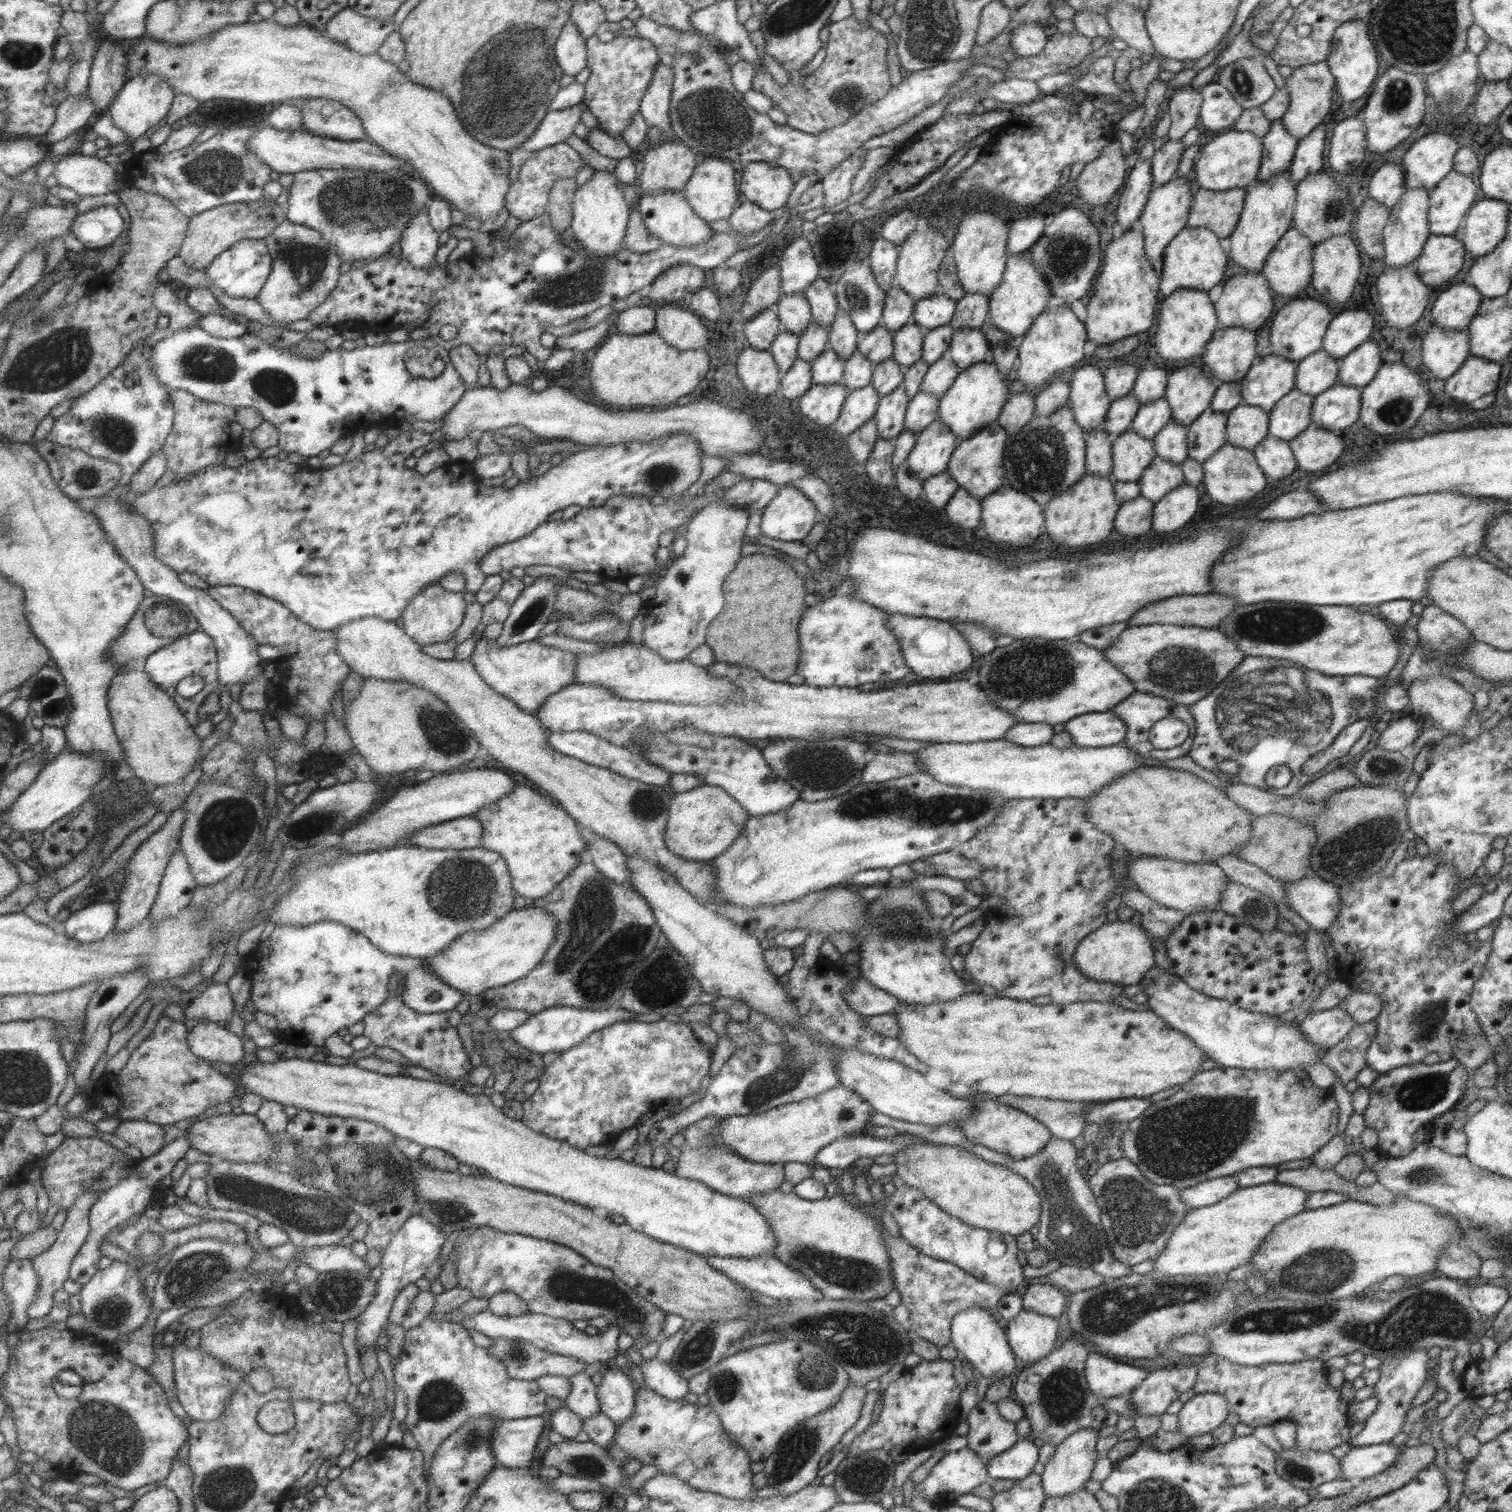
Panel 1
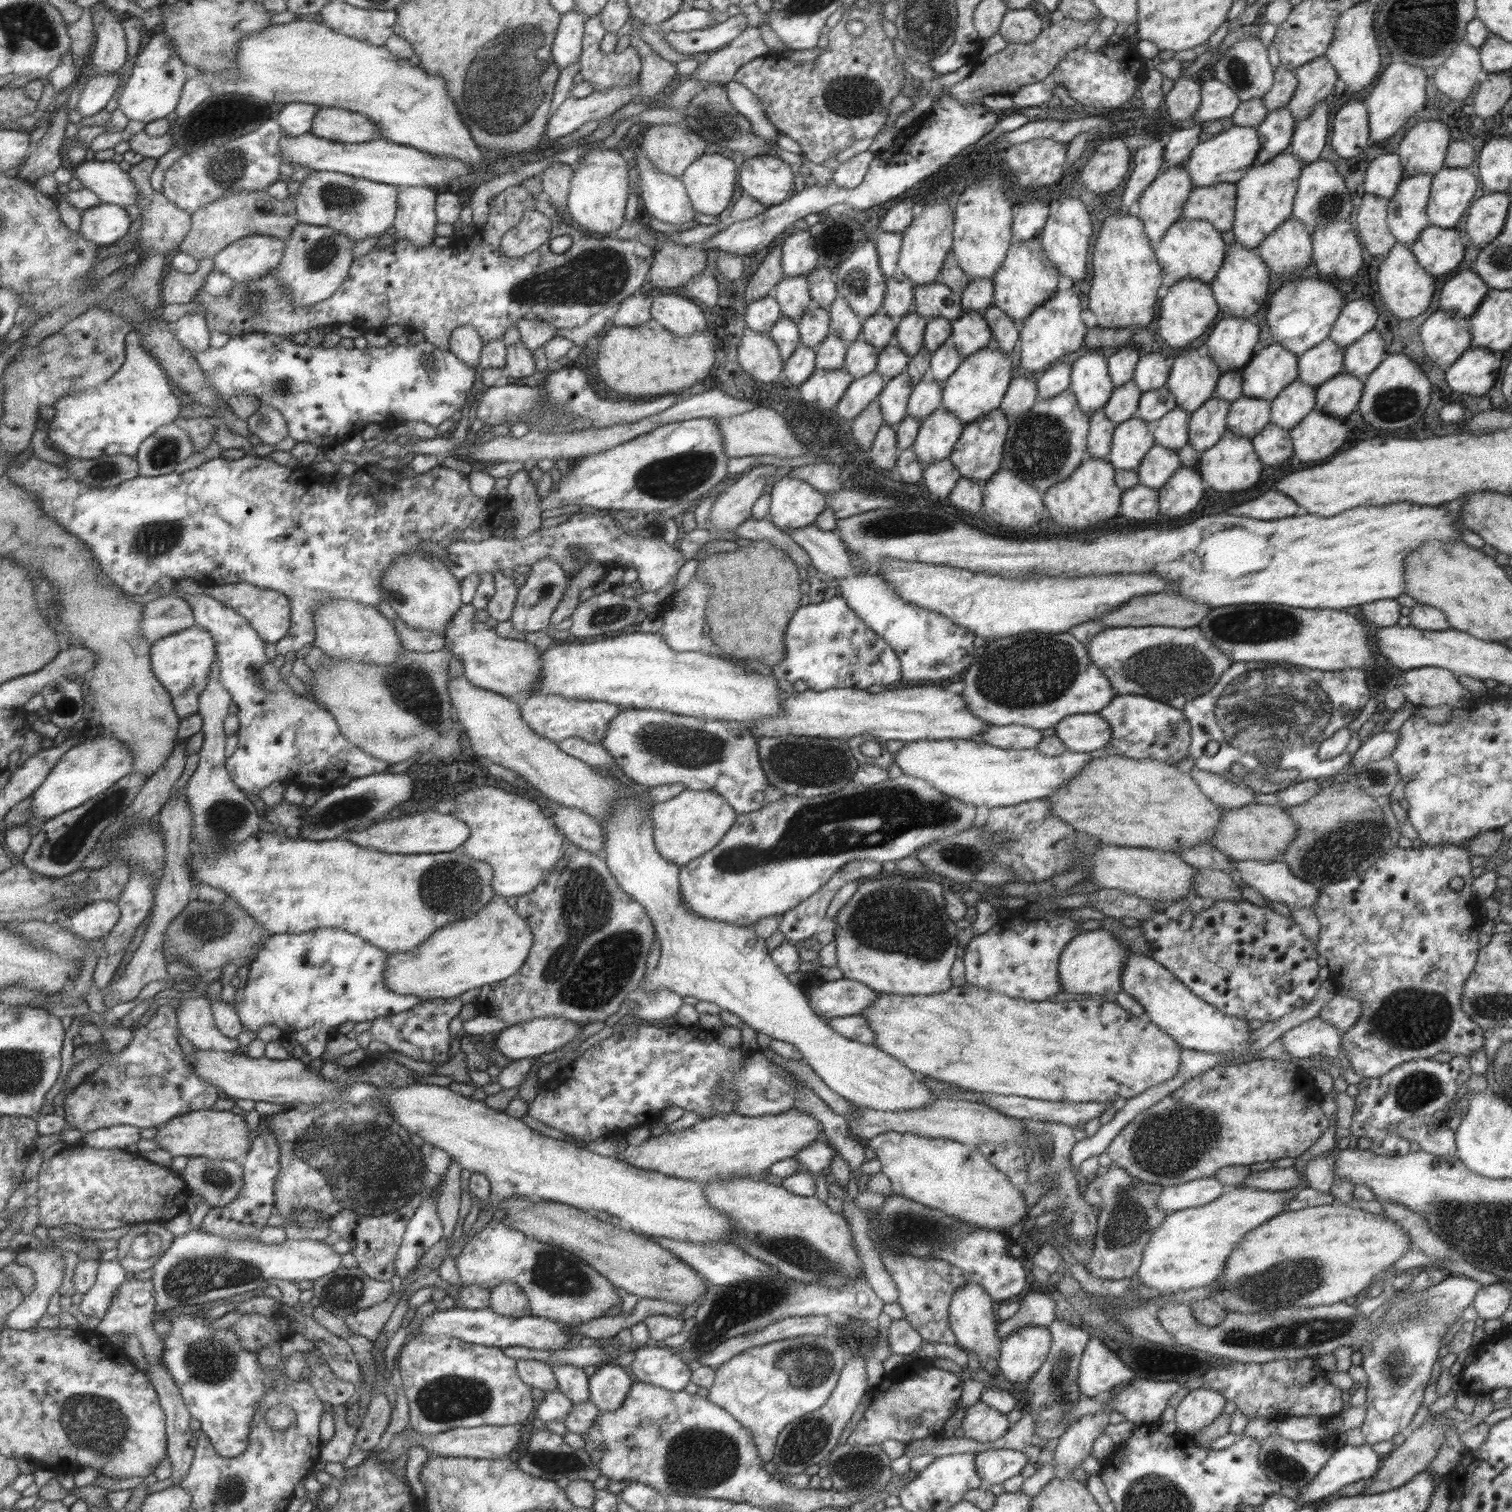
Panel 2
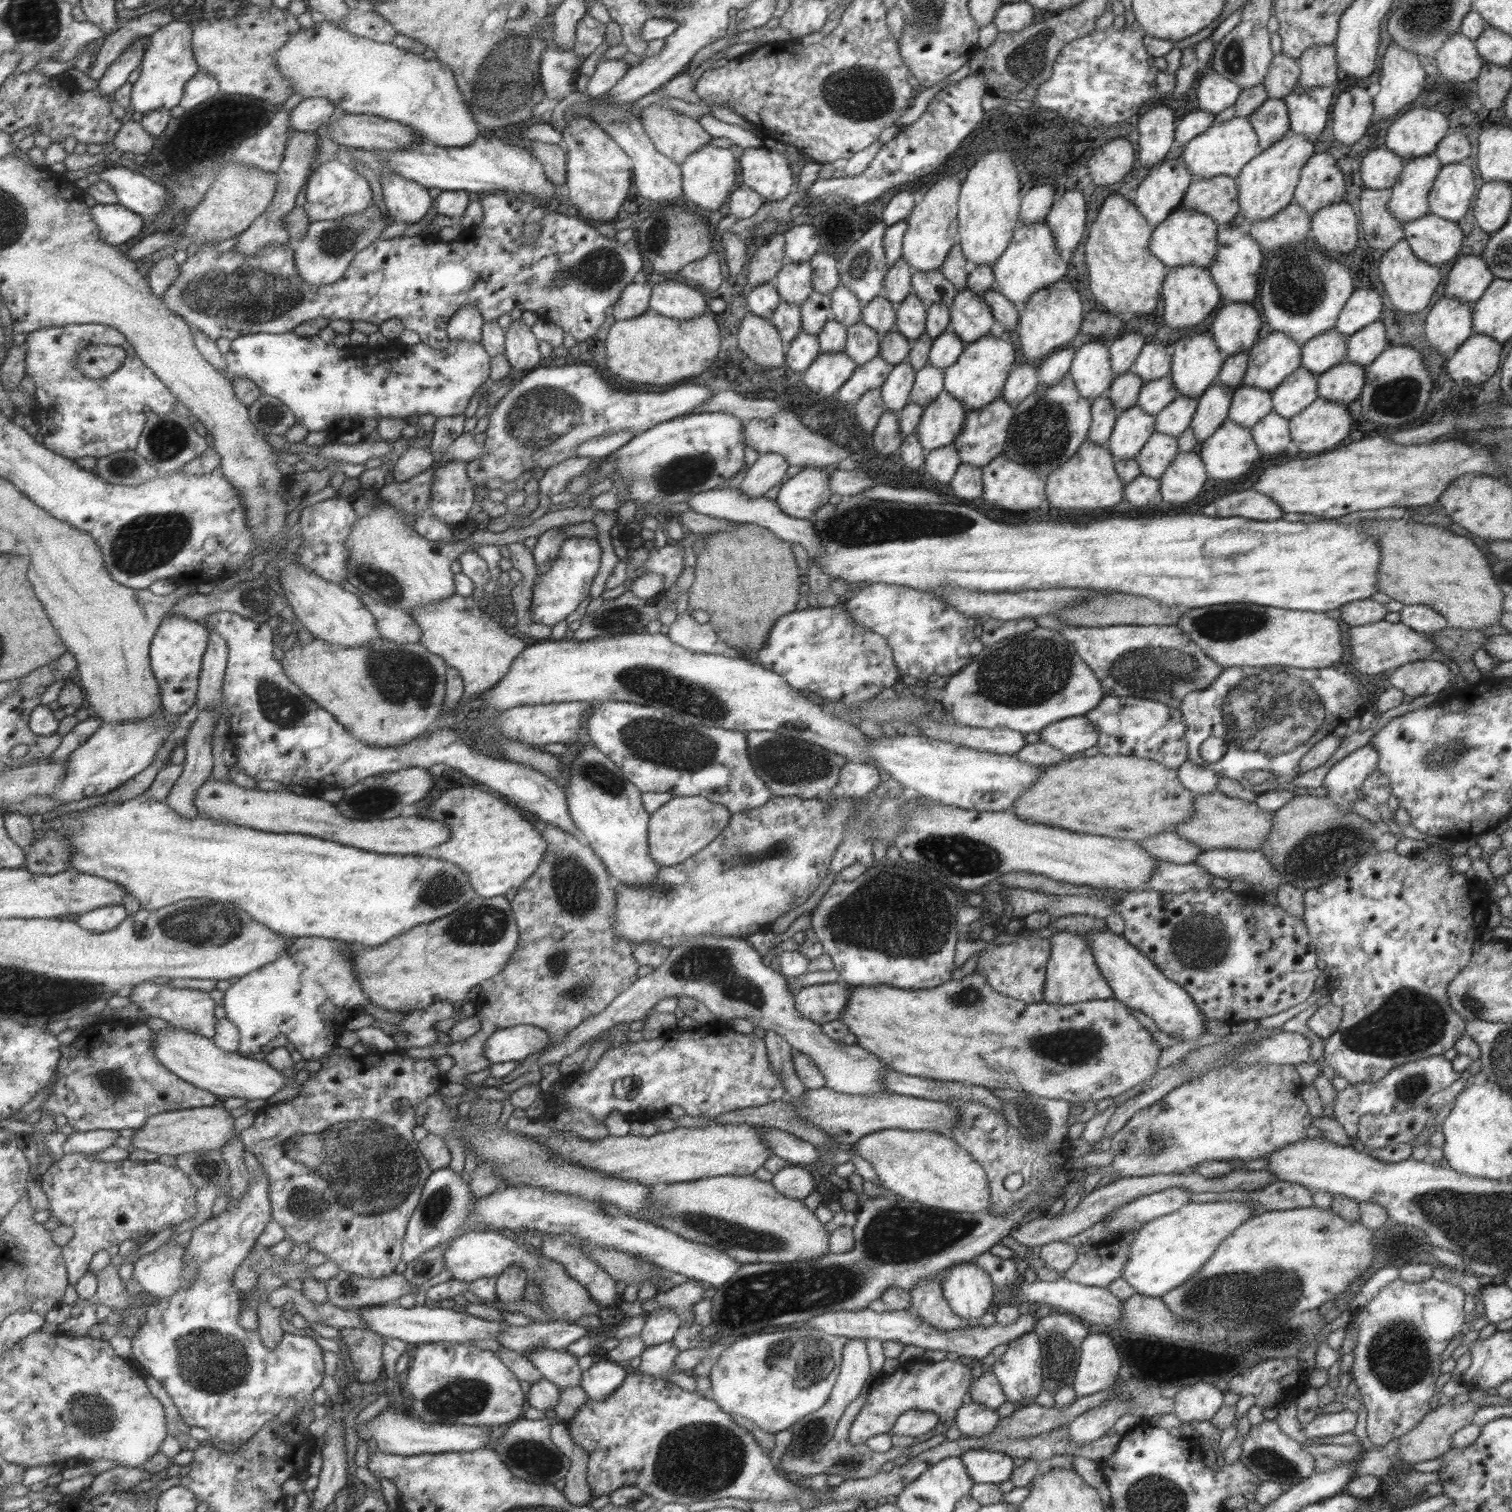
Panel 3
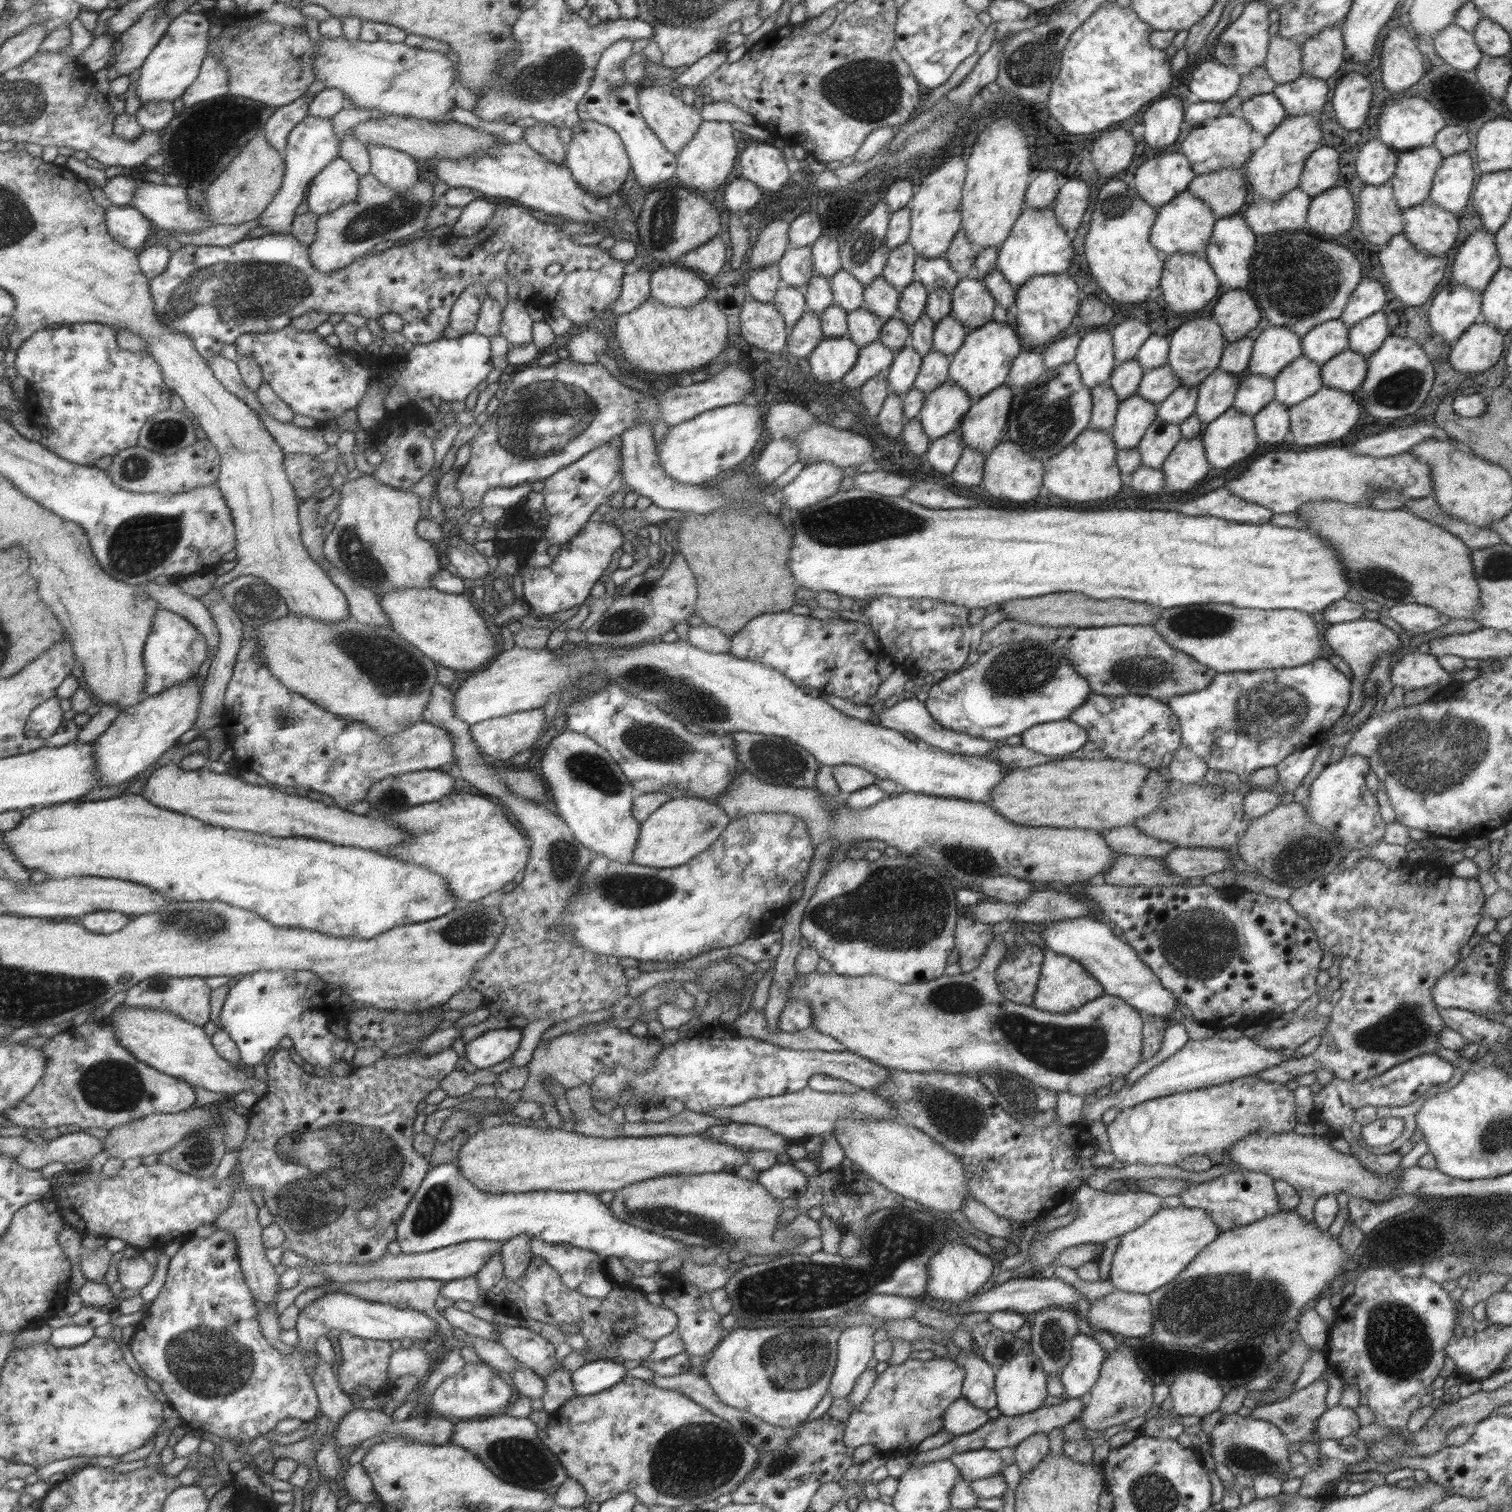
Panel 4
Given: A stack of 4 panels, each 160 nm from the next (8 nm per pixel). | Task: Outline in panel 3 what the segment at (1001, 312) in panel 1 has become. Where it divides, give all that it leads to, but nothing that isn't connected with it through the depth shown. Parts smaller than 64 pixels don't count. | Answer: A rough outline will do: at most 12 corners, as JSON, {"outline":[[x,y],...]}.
{"outline":[[1045,220],[1017,222],[991,265],[1013,305],[1066,279]]}

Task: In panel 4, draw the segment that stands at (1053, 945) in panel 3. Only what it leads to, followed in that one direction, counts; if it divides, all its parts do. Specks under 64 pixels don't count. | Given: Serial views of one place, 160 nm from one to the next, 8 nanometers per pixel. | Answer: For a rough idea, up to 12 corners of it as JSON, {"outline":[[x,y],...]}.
{"outline":[[1003,926],[1043,948],[1032,1007],[1071,1013],[1104,992],[1078,962],[1028,928]]}

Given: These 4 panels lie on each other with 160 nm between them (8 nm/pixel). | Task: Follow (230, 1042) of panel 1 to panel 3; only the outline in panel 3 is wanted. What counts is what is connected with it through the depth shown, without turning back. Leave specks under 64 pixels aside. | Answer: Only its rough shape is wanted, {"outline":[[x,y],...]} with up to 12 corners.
{"outline":[[147,981],[129,995],[149,1017],[214,1038],[216,1003]]}

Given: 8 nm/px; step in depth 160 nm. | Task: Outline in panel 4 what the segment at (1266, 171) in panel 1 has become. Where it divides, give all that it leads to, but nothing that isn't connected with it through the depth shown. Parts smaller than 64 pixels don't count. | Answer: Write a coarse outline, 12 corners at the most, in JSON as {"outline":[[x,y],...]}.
{"outline":[[1271,93],[1241,101],[1239,114],[1263,137],[1286,117]]}

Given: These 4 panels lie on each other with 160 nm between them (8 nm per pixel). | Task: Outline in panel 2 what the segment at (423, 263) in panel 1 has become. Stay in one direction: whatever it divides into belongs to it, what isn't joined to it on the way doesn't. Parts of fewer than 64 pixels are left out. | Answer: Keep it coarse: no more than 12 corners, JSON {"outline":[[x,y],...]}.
{"outline":[[395,186],[392,226],[422,247],[435,238],[436,194]]}

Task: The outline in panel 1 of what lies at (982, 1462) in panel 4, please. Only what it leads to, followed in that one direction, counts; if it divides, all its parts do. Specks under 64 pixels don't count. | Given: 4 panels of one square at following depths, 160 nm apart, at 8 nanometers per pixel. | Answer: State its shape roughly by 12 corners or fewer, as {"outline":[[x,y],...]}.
{"outline":[[1018,1438],[985,1462],[988,1479],[1025,1478],[1038,1442]]}

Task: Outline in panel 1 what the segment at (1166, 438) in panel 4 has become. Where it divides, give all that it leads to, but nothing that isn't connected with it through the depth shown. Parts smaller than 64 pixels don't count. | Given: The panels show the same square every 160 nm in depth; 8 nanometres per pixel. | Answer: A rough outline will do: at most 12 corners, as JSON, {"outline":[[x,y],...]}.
{"outline":[[1155,455],[1137,483],[1157,502],[1181,484],[1180,465]]}

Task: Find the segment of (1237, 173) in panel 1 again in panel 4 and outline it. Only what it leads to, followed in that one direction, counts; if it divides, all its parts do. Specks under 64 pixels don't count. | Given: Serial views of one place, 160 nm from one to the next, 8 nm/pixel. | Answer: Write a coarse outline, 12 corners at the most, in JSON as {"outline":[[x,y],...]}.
{"outline":[[1239,113],[1207,119],[1179,144],[1196,175],[1241,170],[1251,125]]}

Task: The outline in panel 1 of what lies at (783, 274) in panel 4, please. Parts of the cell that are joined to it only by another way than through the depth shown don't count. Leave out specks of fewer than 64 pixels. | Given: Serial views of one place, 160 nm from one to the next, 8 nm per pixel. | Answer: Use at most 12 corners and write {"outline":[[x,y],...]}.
{"outline":[[802,292],[783,293],[773,309],[797,336],[812,321]]}

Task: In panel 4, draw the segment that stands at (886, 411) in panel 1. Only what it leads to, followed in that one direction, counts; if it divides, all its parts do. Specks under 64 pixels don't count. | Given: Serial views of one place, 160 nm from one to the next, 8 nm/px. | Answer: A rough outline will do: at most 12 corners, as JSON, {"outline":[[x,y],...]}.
{"outline":[[908,343],[893,353],[889,390],[903,397],[914,386],[922,356]]}

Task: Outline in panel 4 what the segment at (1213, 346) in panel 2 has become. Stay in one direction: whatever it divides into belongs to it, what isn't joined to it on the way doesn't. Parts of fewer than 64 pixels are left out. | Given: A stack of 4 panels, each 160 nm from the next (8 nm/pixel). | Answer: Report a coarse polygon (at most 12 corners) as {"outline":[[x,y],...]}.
{"outline":[[1225,290],[1211,316],[1226,343],[1255,329],[1260,308],[1245,290]]}

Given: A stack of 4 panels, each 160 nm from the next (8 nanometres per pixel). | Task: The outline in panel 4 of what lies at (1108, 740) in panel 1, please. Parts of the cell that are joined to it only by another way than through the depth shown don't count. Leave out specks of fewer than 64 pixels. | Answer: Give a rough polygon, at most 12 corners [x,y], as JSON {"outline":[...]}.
{"outline":[[1068,718],[1021,732],[1021,745],[1045,756],[1080,749],[1087,734]]}

